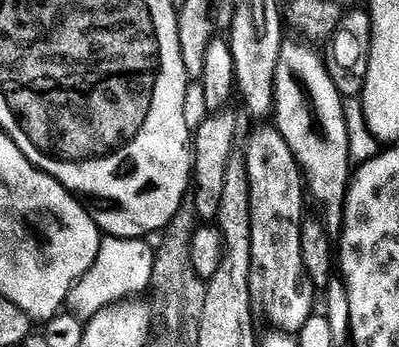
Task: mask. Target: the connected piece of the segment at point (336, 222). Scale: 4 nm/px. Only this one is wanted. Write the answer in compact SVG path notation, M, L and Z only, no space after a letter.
M290 39L282 45L274 81L274 125L296 155L309 196L320 205L321 222L336 237L344 224L344 199L352 172L343 96L329 76L321 54Z

